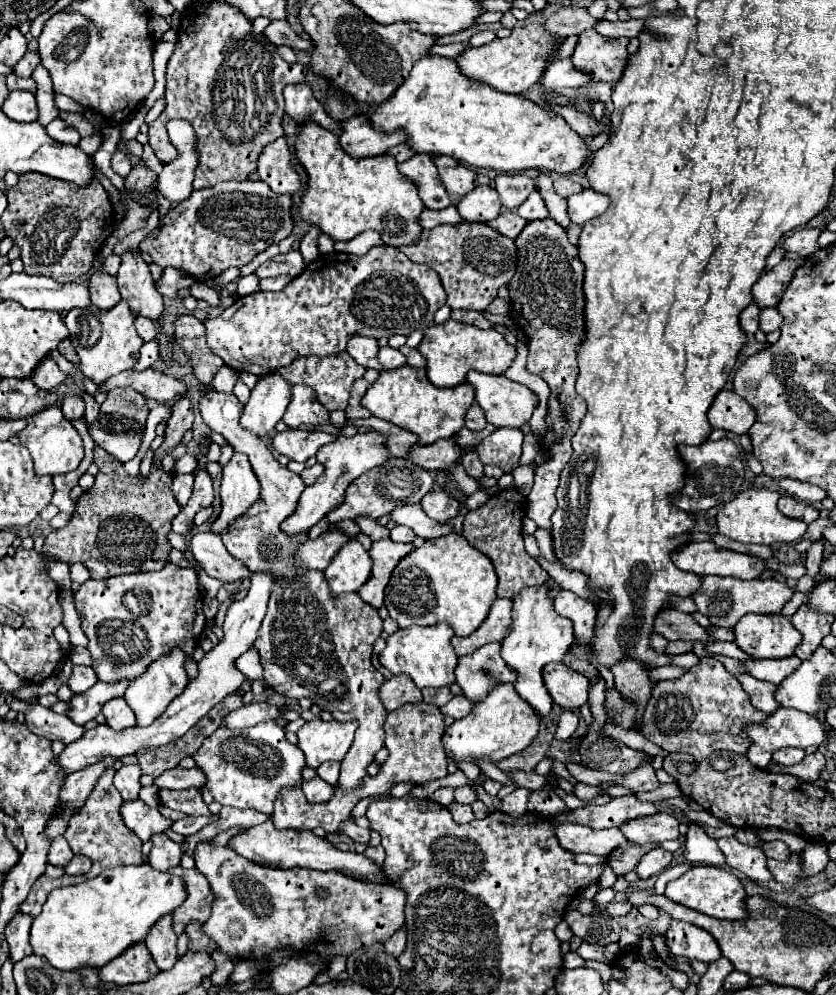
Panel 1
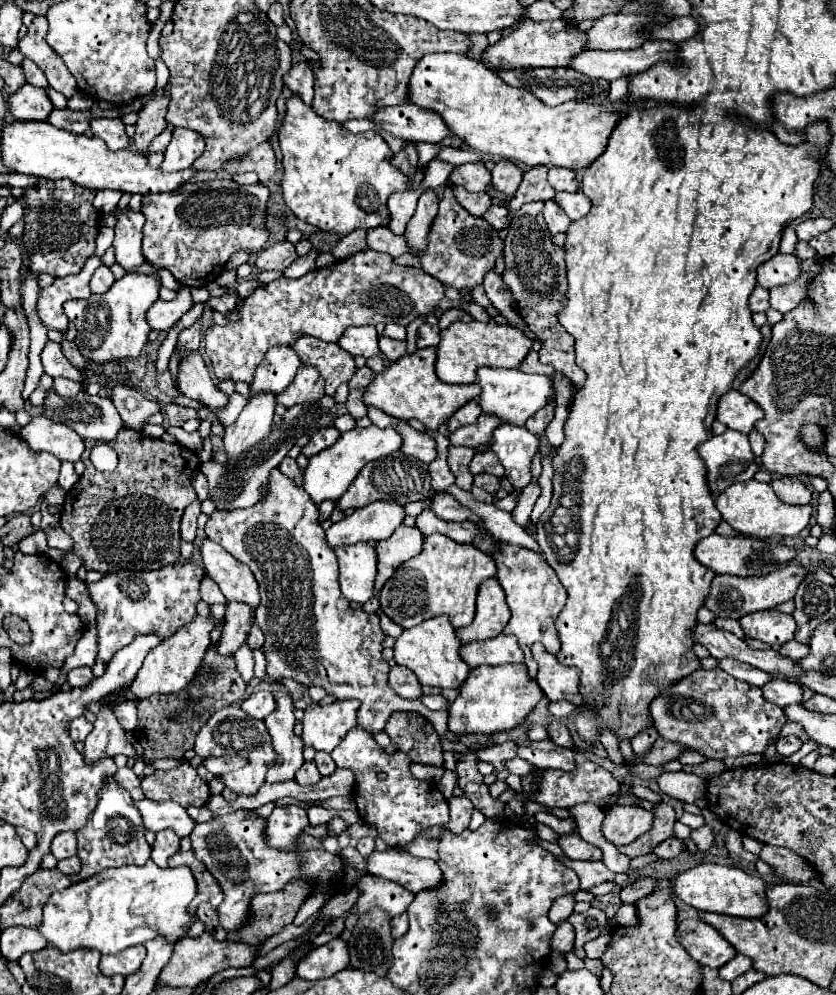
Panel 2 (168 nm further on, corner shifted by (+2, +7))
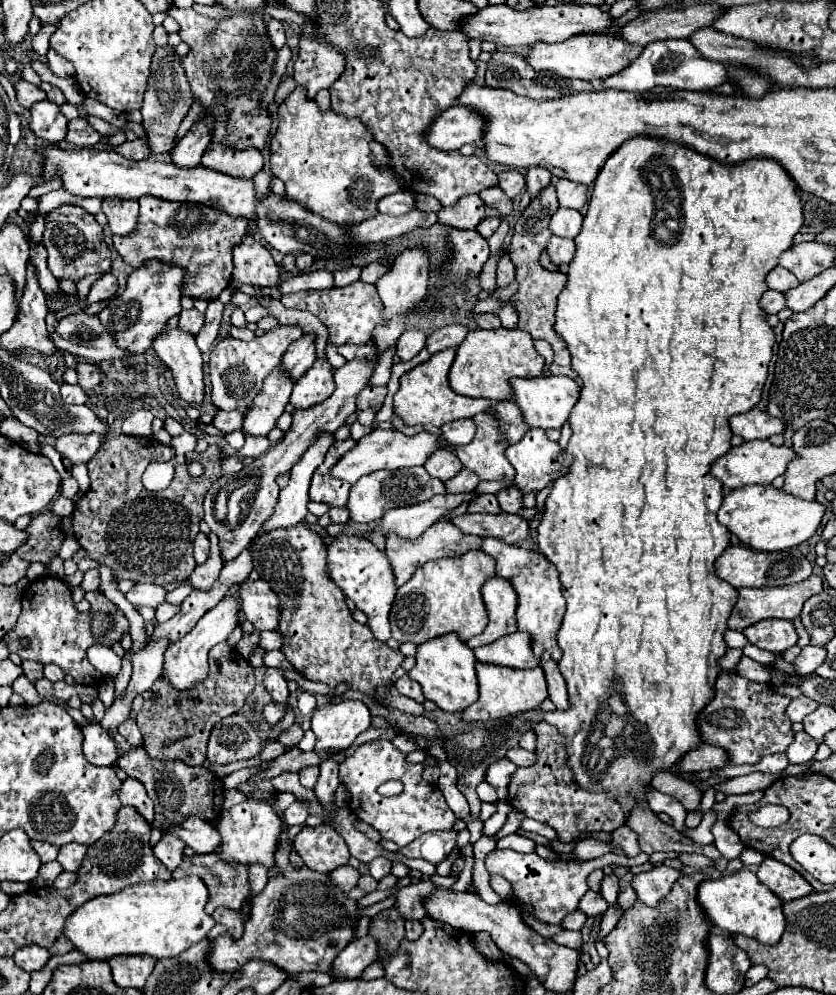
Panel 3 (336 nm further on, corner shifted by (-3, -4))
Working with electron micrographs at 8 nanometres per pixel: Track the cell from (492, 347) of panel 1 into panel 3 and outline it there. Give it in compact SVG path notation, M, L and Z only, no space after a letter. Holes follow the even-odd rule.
M505 327L489 329L489 331L487 329L475 329L475 331L467 333L465 341L457 349L457 357L455 357L451 371L449 371L449 383L451 383L451 389L459 395L483 397L483 399L491 399L491 401L505 401L513 395L511 383L509 383L513 377L541 377L543 367L545 367L545 359L535 351L533 339L527 331L505 329Z

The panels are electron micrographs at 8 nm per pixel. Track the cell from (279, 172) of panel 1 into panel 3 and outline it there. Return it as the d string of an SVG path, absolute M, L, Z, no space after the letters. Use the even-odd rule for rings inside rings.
M209 143L201 157L201 165L229 173L235 177L253 177L263 167L263 155L259 149L233 149L225 143Z

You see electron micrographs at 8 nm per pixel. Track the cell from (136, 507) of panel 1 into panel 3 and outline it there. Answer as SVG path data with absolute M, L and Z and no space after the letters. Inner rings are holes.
M117 435L107 439L101 445L101 449L95 453L95 457L87 463L91 489L85 495L81 495L81 499L75 505L73 531L75 531L75 539L85 547L87 555L111 567L115 579L133 579L137 583L157 583L157 585L181 583L193 573L197 565L193 559L193 541L201 531L199 523L203 519L203 497L209 491L209 487L223 475L221 461L227 455L223 455L223 451L217 445L209 445L205 453L189 453L187 461L193 459L201 461L205 465L205 475L201 479L195 479L187 473L187 465L177 465L171 485L159 493L149 493L141 483L141 475L145 467L151 461L169 461L173 457L175 457L175 449L159 443L153 437L141 439L141 437Z

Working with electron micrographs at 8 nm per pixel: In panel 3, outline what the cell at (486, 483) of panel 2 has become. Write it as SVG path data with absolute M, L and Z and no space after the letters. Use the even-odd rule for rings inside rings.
M509 487L509 489L503 489L497 493L497 499L499 499L499 505L505 513L519 513L523 509L523 493L517 491L515 487Z

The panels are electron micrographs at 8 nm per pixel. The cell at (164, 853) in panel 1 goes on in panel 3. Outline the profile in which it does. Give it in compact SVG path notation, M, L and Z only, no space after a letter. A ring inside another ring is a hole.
M163 835L153 847L153 853L169 871L175 871L183 859L183 849L185 849L185 843L179 837Z

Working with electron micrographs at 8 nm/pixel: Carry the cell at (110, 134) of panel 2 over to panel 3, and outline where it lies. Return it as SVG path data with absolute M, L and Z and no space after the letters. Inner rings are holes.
M135 139L135 141L125 141L123 145L113 149L115 153L123 155L125 159L133 159L133 161L141 161L147 159L151 155L151 147L147 143L147 139Z

